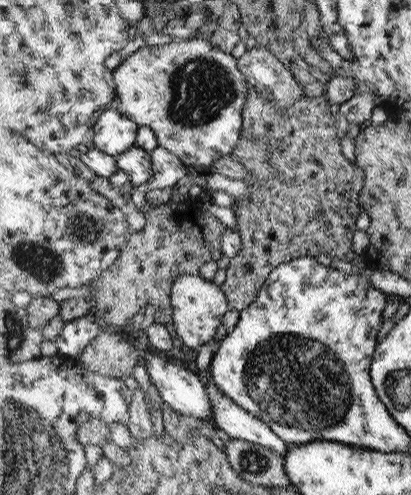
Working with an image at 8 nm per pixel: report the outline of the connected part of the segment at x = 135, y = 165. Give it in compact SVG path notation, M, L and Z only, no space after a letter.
M137 144L117 157L120 170L130 174L134 186L149 182L155 175L152 154Z

